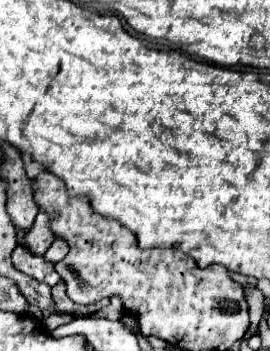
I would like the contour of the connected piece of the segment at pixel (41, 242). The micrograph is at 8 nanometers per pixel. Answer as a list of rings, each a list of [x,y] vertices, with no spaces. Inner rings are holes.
[[[39,212],[33,228],[31,228],[29,234],[27,234],[27,244],[25,244],[25,246],[27,246],[31,252],[43,256],[43,254],[47,252],[47,248],[51,246],[53,240],[55,240],[55,234],[53,234],[53,230],[51,230],[51,226],[49,226],[49,216],[47,216],[47,212]]]

